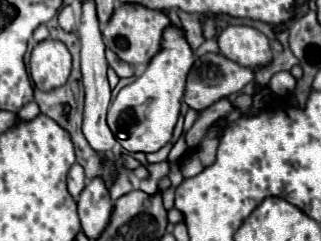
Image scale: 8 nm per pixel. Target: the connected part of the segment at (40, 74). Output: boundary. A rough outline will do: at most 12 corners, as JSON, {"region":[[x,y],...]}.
{"region":[[40,41],[30,77],[40,91],[62,87],[72,57],[64,43]]}

